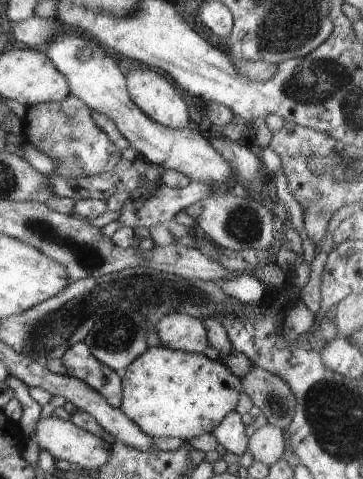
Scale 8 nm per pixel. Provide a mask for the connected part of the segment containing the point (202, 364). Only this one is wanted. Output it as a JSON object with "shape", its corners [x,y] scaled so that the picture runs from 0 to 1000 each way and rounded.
{"shape":[[[457,722],[408,727],[347,768],[336,787],[336,860],[419,914],[496,914],[507,921],[581,904],[628,864],[647,858],[661,831],[661,791],[620,762],[614,749],[584,752],[562,737],[510,737]]]}

